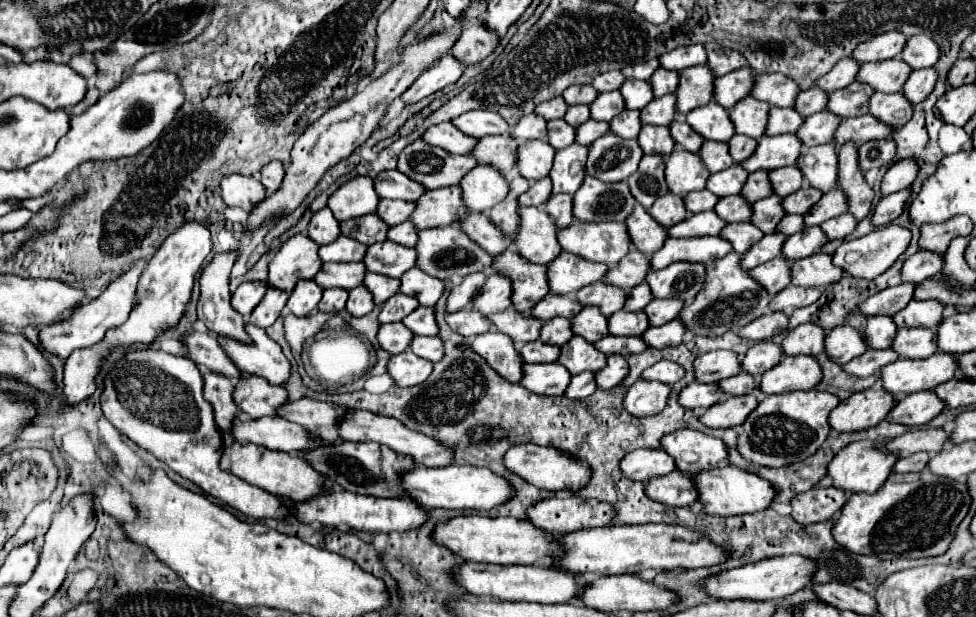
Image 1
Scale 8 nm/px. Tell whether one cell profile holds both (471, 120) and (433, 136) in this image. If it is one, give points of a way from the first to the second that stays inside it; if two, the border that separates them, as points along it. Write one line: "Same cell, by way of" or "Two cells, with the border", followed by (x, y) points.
Two cells, with the border (451, 122), (458, 129), (460, 129), (462, 133), (465, 133), (470, 137), (475, 137), (477, 140)

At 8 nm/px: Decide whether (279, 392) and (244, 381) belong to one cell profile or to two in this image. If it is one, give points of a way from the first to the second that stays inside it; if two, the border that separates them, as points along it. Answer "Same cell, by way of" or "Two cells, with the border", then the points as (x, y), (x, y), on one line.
Same cell, by way of (272, 389)

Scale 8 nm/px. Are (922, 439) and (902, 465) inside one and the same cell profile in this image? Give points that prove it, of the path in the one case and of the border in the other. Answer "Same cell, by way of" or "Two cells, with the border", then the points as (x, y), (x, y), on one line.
Two cells, with the border (898, 458), (909, 457), (910, 455), (919, 452), (926, 452), (932, 455)

